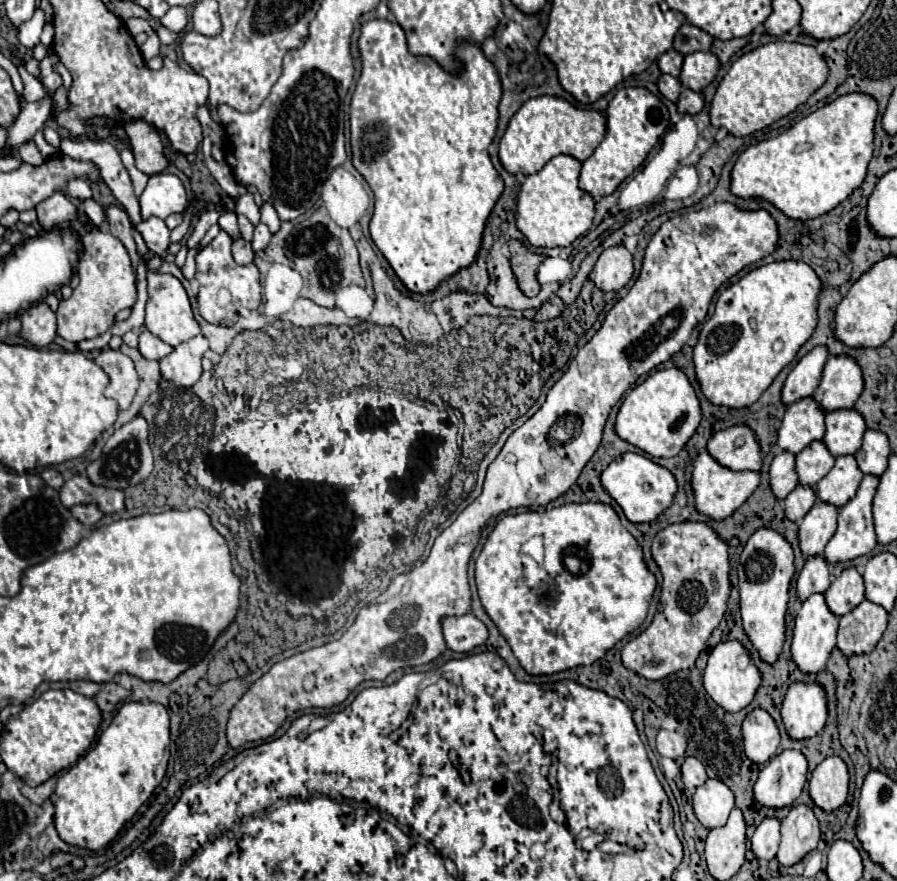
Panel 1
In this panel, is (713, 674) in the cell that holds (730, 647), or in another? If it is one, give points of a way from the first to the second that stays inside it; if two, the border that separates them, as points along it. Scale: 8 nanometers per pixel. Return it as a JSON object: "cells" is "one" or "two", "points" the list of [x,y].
{"cells":"one","points":[[720,661]]}

